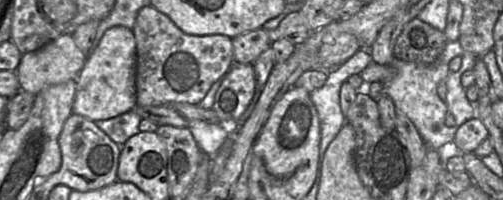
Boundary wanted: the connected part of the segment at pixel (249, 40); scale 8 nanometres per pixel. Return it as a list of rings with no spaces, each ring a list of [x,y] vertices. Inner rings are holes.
[[[264,28],[249,31],[233,38],[234,62],[253,64],[273,42],[273,32]]]

